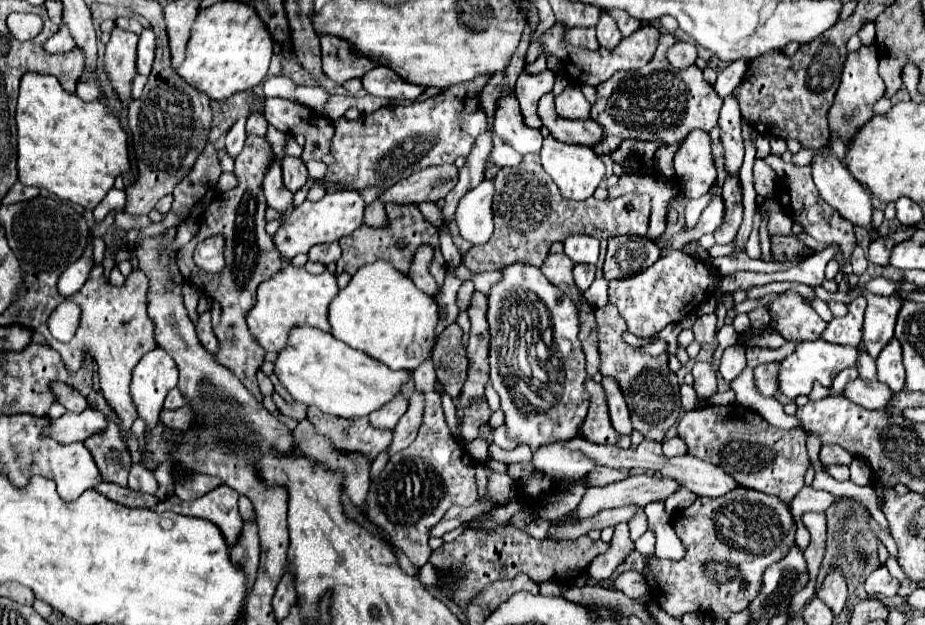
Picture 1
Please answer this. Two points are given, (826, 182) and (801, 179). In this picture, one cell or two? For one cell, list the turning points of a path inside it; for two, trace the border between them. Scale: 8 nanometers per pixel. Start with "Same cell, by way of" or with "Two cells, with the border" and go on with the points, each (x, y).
Two cells, with the border (812, 164), (813, 180), (823, 200), (835, 208), (845, 220), (849, 220), (855, 226)

